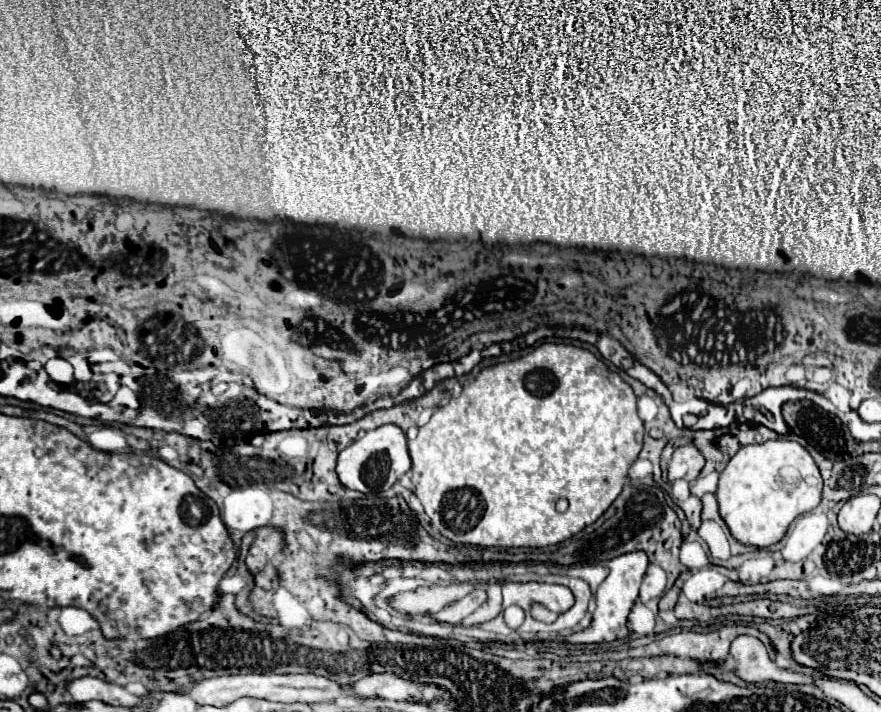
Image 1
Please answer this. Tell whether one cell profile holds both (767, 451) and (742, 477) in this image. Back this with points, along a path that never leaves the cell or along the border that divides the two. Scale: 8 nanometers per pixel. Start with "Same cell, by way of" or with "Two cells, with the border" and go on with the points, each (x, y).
Same cell, by way of (760, 470)

